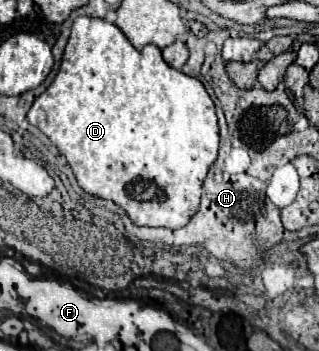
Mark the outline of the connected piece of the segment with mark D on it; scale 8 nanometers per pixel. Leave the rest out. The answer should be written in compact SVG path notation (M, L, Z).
M80 16L70 32L70 40L66 44L64 56L62 56L62 64L60 70L54 78L54 82L44 90L44 94L40 94L30 112L28 112L28 122L36 128L40 128L56 146L58 150L64 154L64 158L68 160L70 168L74 170L78 184L90 192L92 196L98 198L106 198L112 200L116 204L120 204L132 218L132 222L142 224L142 226L166 226L166 228L180 228L182 224L188 222L188 218L198 210L200 206L200 194L202 194L202 182L206 178L208 168L214 164L216 160L216 152L219 151L219 126L216 122L216 112L214 112L214 102L210 98L210 94L206 92L206 88L202 86L202 82L198 78L186 76L184 72L168 66L162 58L162 50L154 44L144 46L142 50L136 50L130 40L124 36L124 32L104 20L104 18L94 18L94 16Z

